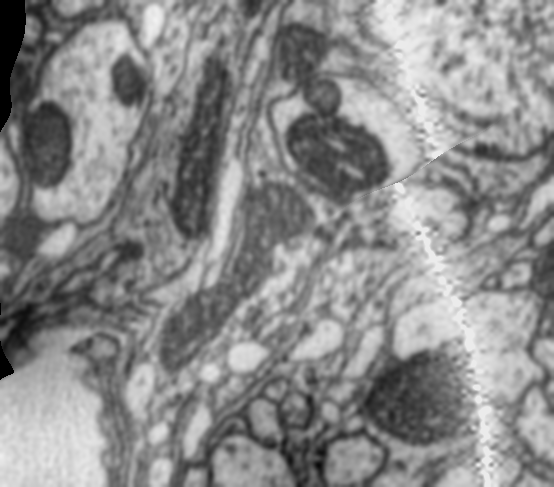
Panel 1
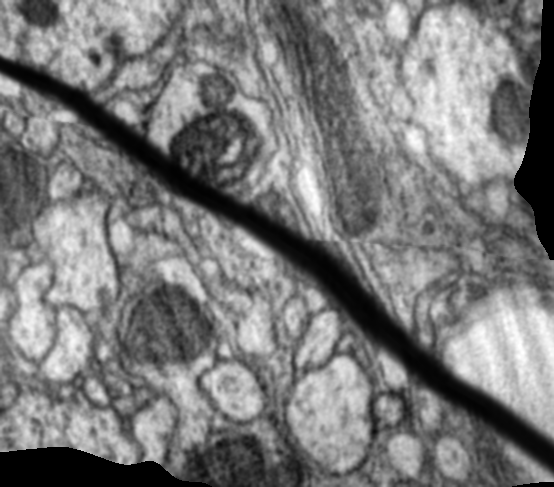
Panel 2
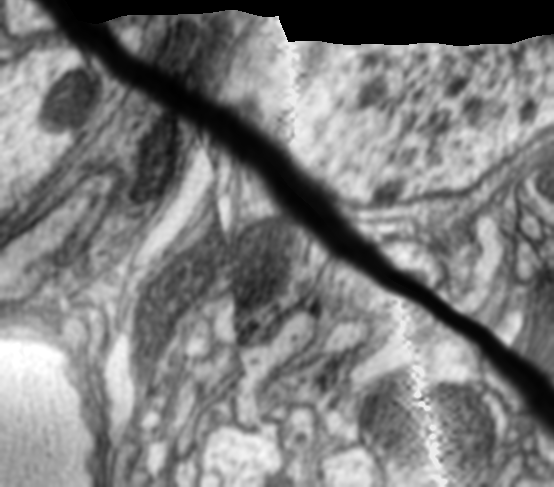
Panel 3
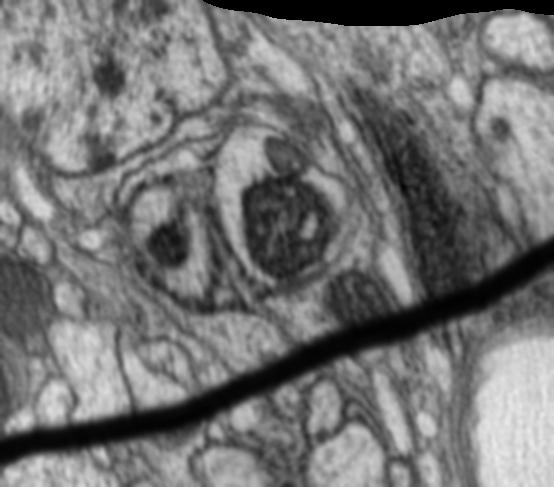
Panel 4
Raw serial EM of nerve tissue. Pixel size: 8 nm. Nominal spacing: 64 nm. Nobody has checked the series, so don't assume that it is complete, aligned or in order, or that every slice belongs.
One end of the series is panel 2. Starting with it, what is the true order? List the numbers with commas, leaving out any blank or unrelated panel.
2, 4, 1, 3

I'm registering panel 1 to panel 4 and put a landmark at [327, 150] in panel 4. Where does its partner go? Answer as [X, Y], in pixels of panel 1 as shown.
[281, 73]

